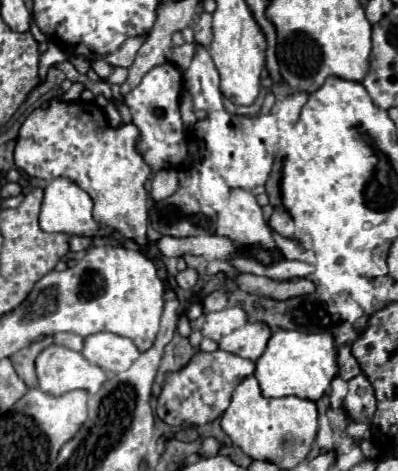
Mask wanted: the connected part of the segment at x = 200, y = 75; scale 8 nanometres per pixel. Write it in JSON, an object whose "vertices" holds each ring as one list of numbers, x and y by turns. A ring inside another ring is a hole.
{"vertices":[[196,45,196,55,190,67,184,71,184,85,192,93,196,111,222,109,224,97,220,93,220,77,208,49,202,45]]}

